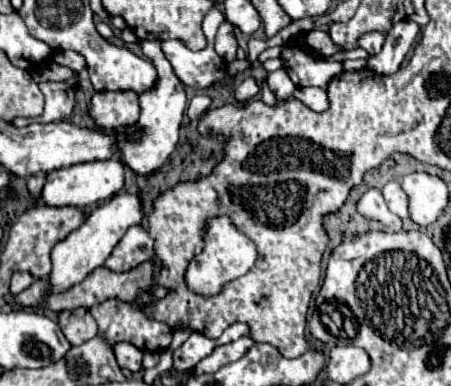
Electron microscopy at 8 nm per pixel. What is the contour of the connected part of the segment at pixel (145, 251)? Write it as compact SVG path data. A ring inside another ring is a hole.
M135 225L117 243L113 253L105 261L105 267L115 273L123 273L139 267L145 261L151 261L155 267L155 273L161 273L163 263L159 263L159 259L155 257L155 241L151 239L147 229L143 229L141 225Z

